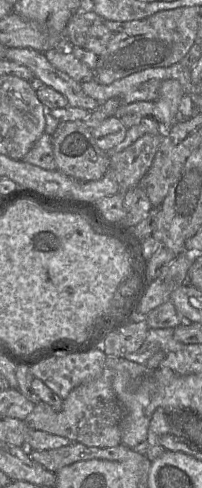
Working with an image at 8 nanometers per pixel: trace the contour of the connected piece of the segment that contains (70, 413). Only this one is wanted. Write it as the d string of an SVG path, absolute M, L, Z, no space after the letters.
M107 356L101 375L74 388L63 400L60 411L54 410L41 401L26 416L24 423L30 429L62 436L71 442L79 442L89 447L107 448L121 444L123 407L112 388L112 382L115 372L120 374L124 371L130 374L132 387L137 387L139 381L152 372L145 365L130 361L125 357Z

